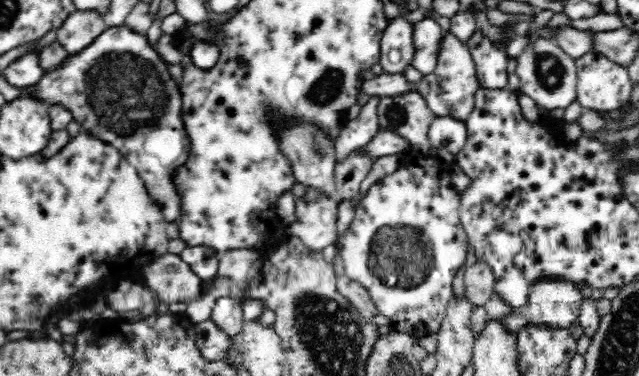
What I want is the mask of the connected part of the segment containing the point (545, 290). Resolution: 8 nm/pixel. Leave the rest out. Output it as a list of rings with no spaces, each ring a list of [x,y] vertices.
[[[547,281],[531,289],[530,301],[522,309],[528,323],[550,329],[567,329],[579,318],[585,298],[572,283]]]

